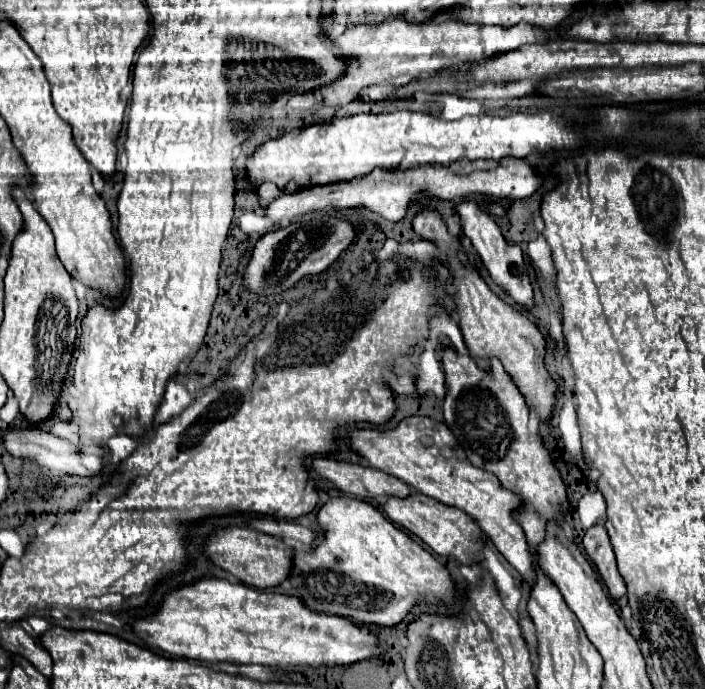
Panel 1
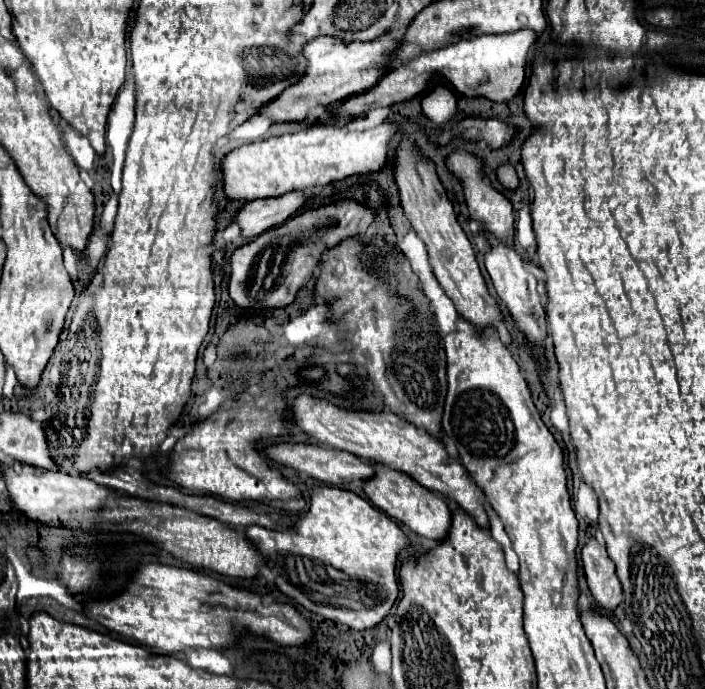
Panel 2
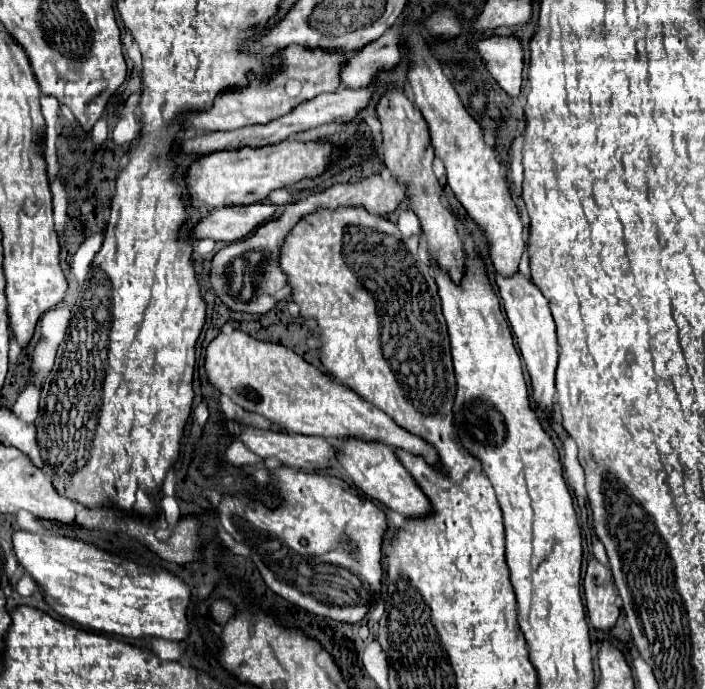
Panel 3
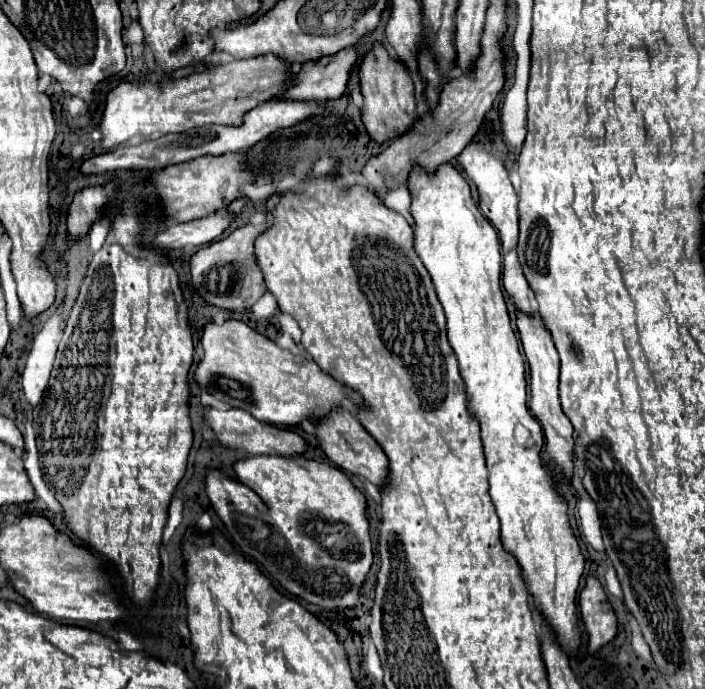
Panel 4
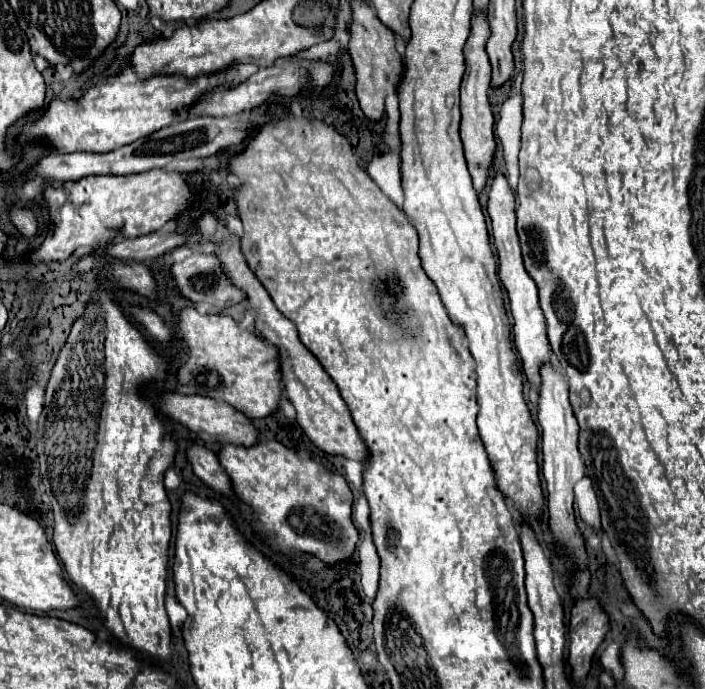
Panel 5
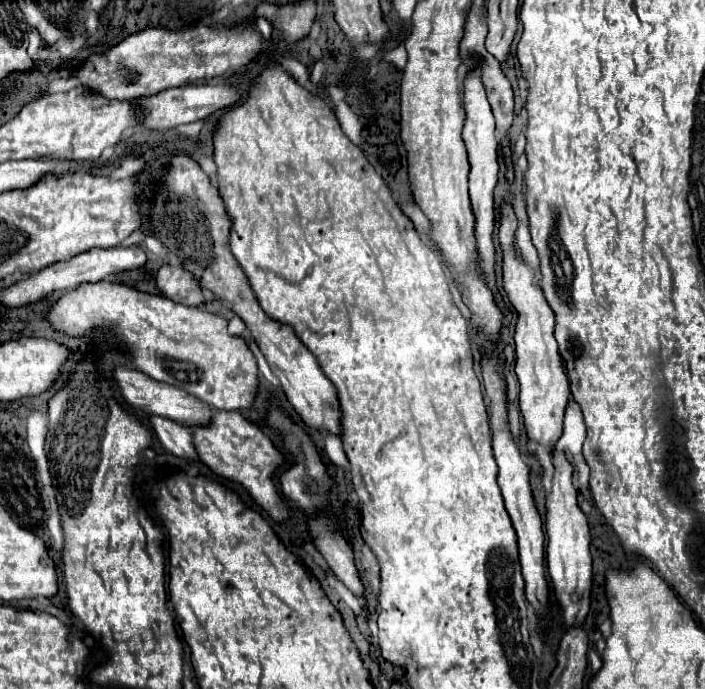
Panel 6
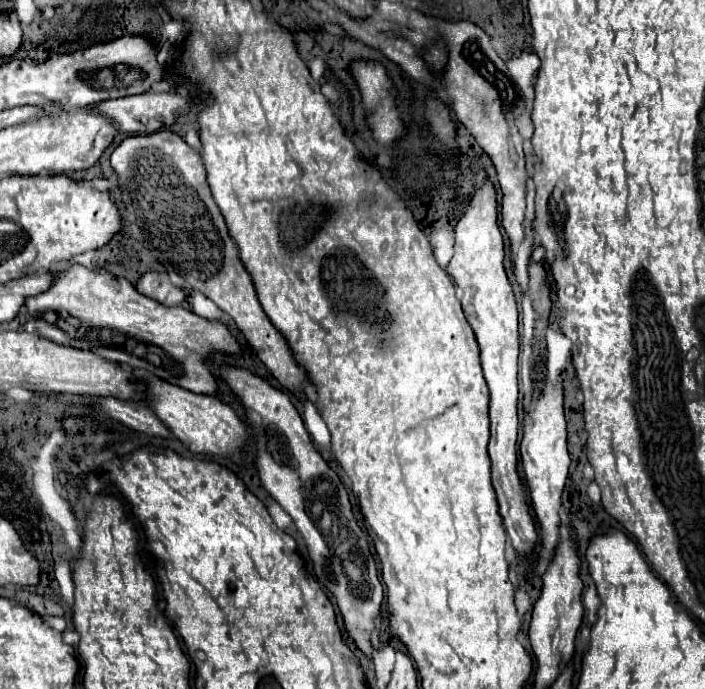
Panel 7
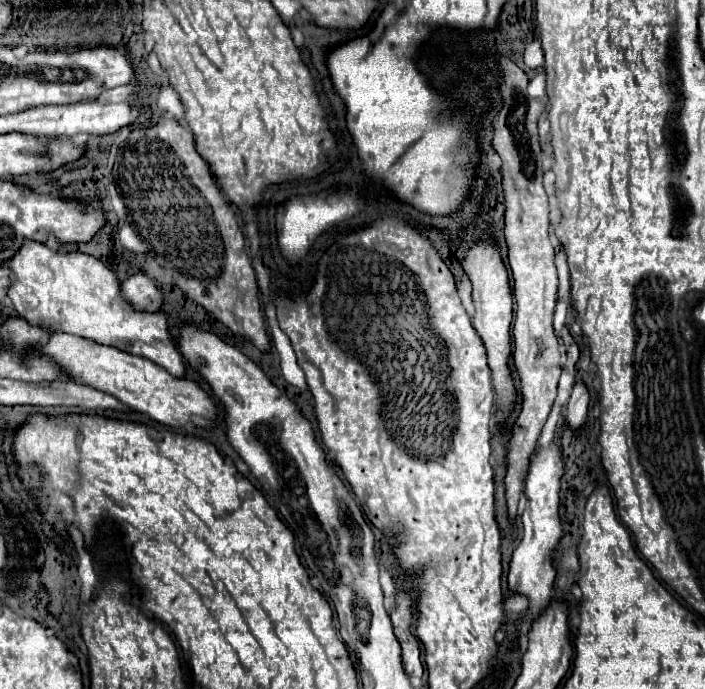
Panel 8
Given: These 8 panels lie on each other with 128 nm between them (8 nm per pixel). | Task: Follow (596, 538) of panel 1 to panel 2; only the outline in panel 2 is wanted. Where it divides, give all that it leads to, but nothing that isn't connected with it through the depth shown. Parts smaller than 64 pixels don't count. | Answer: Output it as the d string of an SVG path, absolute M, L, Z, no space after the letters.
M590 538L590 542L582 548L582 566L596 606L604 612L612 612L622 600L622 586L606 548L594 538Z

